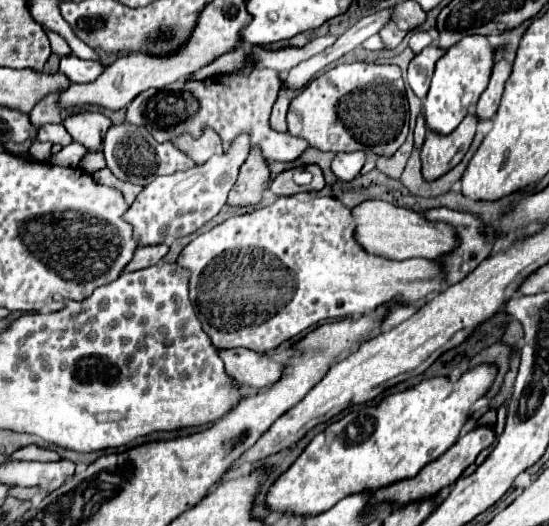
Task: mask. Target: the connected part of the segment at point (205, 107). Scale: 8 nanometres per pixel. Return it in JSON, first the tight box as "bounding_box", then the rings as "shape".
{"bounding_box":[126,69,308,161],"shape":[[[262,69],[250,75],[214,75],[204,81],[184,81],[166,85],[164,89],[142,91],[126,109],[126,121],[132,125],[148,127],[152,135],[164,131],[164,143],[174,141],[180,135],[190,133],[198,139],[206,127],[214,129],[224,147],[232,145],[238,135],[248,135],[252,147],[260,147],[260,153],[268,161],[294,161],[308,143],[288,133],[278,133],[270,127],[270,111],[280,89],[280,73]]]}

